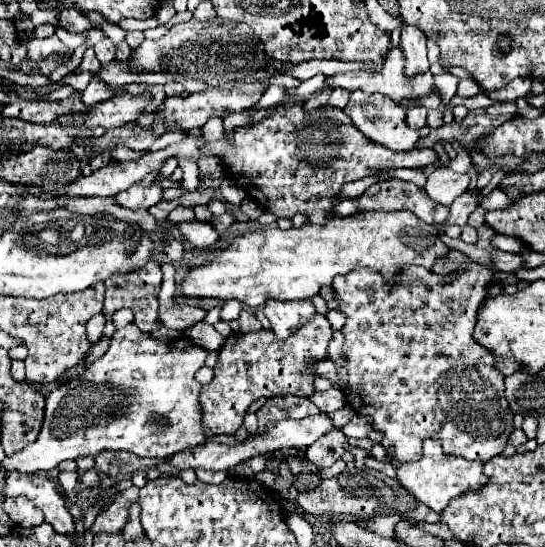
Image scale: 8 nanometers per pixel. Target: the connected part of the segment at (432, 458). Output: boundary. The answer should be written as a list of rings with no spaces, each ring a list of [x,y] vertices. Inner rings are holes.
[[[425,440],[423,458],[419,462],[409,462],[397,468],[399,482],[407,492],[411,492],[419,502],[427,504],[435,512],[443,512],[449,502],[457,496],[463,496],[465,492],[479,492],[487,480],[483,474],[483,462],[469,462],[459,456],[445,454],[441,444],[437,440]]]

